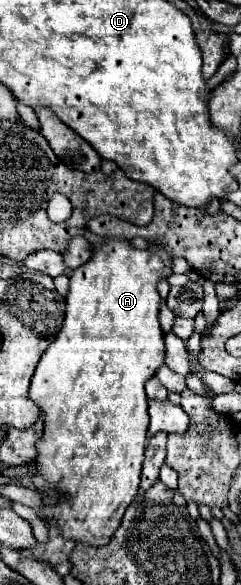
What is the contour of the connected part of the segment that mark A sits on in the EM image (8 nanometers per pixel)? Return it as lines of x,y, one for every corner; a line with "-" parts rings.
104,237
100,243
92,245
90,261
86,261
78,269
74,269
72,275
70,275
70,289
68,289
68,295
66,295
64,325
62,325
60,333
56,335
56,339
52,341
52,345
42,355
40,363
36,367
36,373
32,377
30,397
32,397
32,401
36,401
36,405
40,405
40,411
44,415
44,437
40,439
38,459
36,459
36,465
34,465
38,469
38,475
36,477
24,477
22,483
24,483
24,487
32,487
32,489
40,489
40,491
46,491
46,489
60,491
62,495
68,497
60,503
54,503
56,507
46,505
44,515
48,519
52,519
62,529
62,535
66,535
68,539
76,539
80,543
106,545
110,541
110,537
114,535
114,531
118,529
124,511
128,509
128,505
132,503
132,499
138,493
140,469
142,469
144,447
146,447
146,429
148,429
148,397
144,393
144,383
148,379
152,379
156,375
156,371
164,365
164,353
166,353
164,351
164,333
162,333
160,321
158,321
158,313
160,313
160,305
162,305
162,297
158,293
158,283
162,279
166,279
164,269
166,269
166,265
164,265
164,261
158,253
154,253
150,249
136,249
126,239

